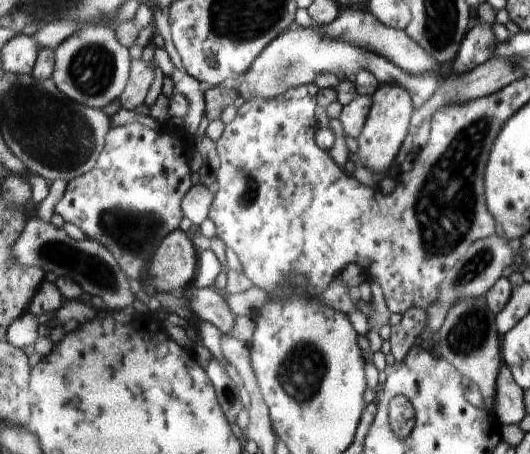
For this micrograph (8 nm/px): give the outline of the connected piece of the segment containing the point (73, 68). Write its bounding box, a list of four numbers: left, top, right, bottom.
[52,28,130,110]

